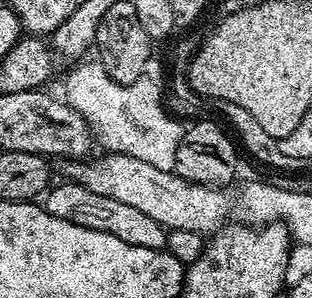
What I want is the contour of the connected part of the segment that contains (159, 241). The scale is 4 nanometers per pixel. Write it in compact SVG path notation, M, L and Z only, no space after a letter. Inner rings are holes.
M56 182L46 192L41 203L46 211L53 213L53 217L61 217L61 221L73 221L73 225L97 229L101 233L113 233L113 237L121 237L121 241L129 245L141 245L145 249L158 251L166 248L168 228L153 221L153 217L140 213L130 205L125 205L125 201L115 201L113 197L103 197L101 193L93 193L93 189L85 189L85 185L80 183L62 182Z

